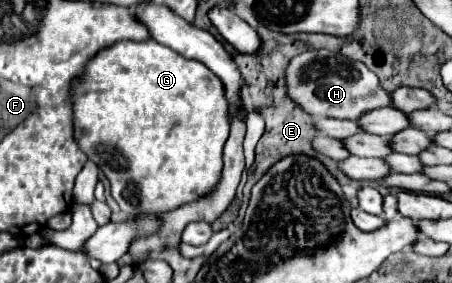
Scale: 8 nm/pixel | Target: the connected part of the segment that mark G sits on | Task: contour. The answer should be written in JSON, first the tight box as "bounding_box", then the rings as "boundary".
{"bounding_box":[72,41,230,217],"boundary":[[[120,41],[120,43],[100,51],[88,63],[84,77],[80,77],[72,83],[72,93],[76,97],[74,99],[74,135],[76,135],[76,141],[78,141],[80,149],[88,155],[88,159],[98,163],[100,169],[104,171],[104,175],[108,177],[112,197],[120,205],[120,211],[126,217],[136,217],[140,213],[152,215],[152,213],[172,211],[180,205],[186,205],[186,203],[192,203],[200,197],[210,195],[214,191],[214,187],[218,185],[218,181],[222,177],[222,147],[228,139],[228,129],[230,129],[230,103],[226,99],[222,81],[206,65],[200,65],[198,61],[186,59],[180,53],[160,45],[156,41]]]}

